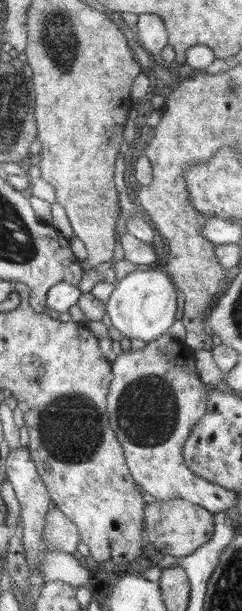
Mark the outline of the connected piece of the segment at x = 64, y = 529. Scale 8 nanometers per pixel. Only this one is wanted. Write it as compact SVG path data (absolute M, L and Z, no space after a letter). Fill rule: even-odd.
M53 503L47 512L46 529L42 536L48 552L59 550L72 554L80 543L78 527Z

